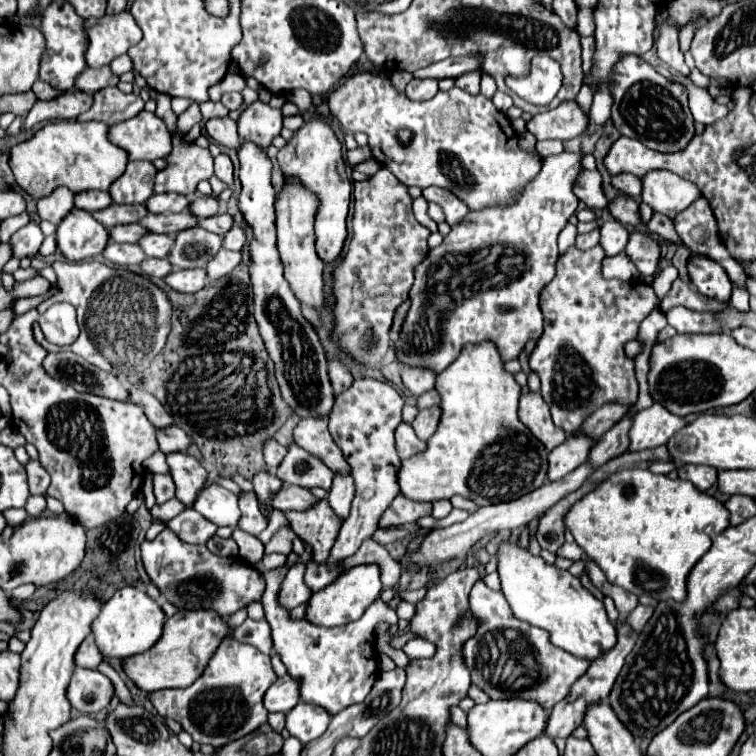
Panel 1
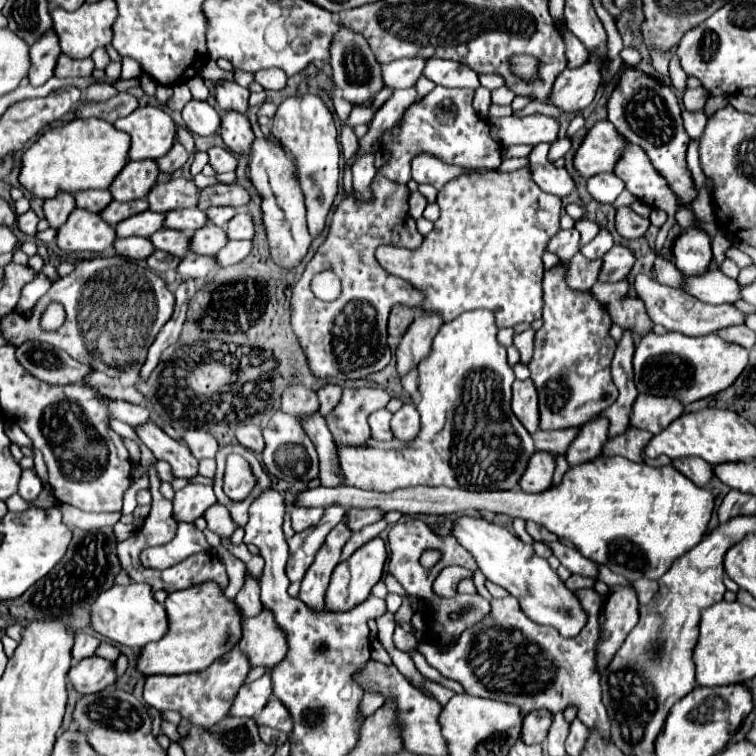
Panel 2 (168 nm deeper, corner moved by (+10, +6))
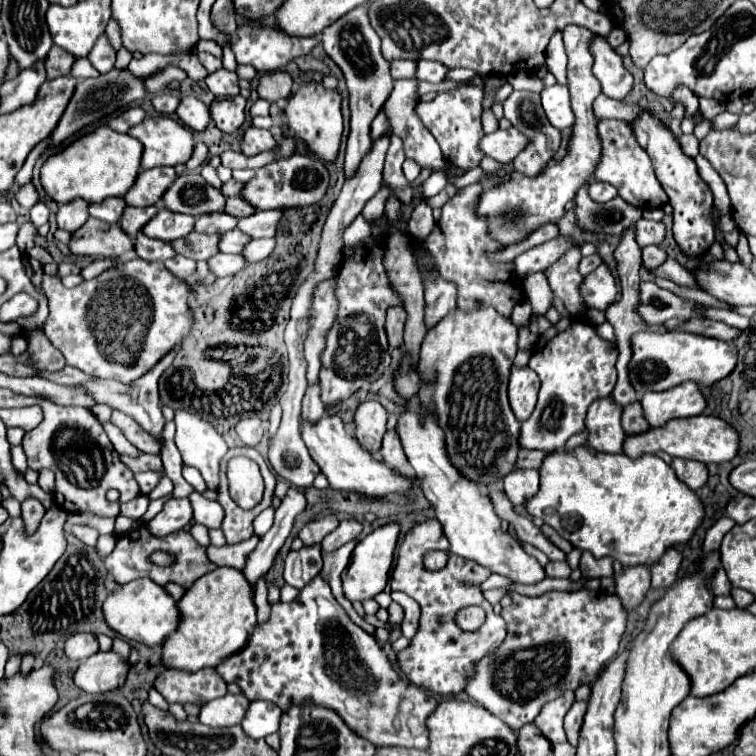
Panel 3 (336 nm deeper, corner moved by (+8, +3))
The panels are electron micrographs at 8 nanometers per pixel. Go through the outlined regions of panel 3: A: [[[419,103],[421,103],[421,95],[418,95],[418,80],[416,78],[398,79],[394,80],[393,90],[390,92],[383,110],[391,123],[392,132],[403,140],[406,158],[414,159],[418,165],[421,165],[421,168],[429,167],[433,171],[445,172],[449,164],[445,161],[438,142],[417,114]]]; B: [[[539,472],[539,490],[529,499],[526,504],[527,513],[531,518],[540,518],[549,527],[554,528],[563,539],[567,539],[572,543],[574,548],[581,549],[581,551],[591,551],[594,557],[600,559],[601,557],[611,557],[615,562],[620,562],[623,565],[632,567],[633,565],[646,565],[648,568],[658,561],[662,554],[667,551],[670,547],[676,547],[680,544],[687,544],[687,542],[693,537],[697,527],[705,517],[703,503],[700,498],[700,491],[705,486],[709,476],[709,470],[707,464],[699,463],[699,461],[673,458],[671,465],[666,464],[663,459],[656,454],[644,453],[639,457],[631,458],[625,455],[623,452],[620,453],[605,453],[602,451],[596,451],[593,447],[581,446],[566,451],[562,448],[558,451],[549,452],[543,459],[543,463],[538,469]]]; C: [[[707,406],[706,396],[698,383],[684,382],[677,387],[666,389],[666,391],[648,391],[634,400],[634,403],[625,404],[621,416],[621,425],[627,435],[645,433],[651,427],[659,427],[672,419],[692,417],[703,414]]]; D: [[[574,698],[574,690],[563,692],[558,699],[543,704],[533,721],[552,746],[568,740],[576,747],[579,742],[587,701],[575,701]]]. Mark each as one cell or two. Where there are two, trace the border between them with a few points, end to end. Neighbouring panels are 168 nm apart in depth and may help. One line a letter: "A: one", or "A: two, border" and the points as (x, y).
A: one
B: two, border (671, 465), (675, 476), (697, 492)
C: two, border (640, 399), (645, 418), (651, 426)
D: two, border (575, 701), (563, 716), (562, 728), (567, 739)

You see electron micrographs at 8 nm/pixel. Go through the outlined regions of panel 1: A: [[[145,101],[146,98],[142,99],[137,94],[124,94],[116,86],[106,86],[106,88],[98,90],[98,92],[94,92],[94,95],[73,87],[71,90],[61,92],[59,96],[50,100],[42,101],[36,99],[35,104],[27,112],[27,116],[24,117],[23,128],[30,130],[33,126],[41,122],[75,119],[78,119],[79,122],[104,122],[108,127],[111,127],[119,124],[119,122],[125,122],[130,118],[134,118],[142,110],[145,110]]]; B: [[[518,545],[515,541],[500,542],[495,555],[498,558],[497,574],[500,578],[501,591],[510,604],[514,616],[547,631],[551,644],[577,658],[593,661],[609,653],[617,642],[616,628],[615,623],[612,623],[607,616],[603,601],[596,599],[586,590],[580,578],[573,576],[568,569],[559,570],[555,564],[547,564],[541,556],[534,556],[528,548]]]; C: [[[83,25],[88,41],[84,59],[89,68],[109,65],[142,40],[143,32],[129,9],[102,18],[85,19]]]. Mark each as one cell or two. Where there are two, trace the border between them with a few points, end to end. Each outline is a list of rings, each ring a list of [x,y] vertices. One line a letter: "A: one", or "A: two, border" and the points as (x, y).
A: two, border (92, 95), (90, 107), (80, 113), (77, 116), (78, 118)
B: one
C: one

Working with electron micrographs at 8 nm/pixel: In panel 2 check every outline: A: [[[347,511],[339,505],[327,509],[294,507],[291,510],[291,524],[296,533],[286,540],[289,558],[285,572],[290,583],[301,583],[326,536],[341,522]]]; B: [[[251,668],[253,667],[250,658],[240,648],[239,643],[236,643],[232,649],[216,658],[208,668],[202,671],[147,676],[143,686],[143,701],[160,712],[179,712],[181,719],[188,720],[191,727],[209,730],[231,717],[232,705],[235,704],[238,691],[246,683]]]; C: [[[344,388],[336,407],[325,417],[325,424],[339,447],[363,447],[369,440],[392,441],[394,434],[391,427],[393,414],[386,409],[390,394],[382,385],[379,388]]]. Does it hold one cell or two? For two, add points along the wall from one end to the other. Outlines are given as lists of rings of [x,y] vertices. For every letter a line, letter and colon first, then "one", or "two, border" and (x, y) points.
A: two, border (324, 509), (320, 519), (296, 533)
B: one
C: two, border (385, 407), (376, 409), (367, 418), (371, 438)

